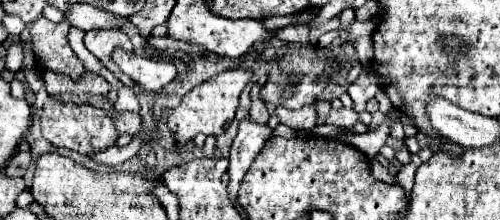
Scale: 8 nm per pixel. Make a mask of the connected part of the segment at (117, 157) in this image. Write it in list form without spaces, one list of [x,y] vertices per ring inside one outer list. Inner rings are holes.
[[[139,132],[139,134],[135,136],[135,140],[133,140],[129,146],[125,146],[125,148],[117,148],[117,146],[113,146],[113,148],[107,148],[105,152],[93,154],[93,158],[99,160],[99,162],[103,162],[103,164],[123,164],[123,160],[131,158],[131,156],[141,148],[141,144],[143,144],[141,134],[143,134],[143,132]]]

